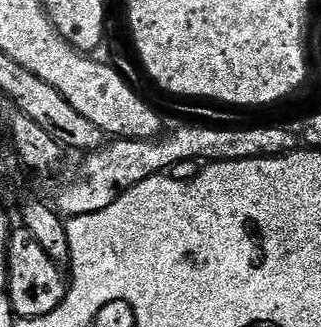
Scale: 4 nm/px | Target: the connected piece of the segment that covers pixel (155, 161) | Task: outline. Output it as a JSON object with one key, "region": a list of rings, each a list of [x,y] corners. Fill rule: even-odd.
{"region":[[[212,125],[216,127],[178,127],[175,131],[167,130],[158,136],[157,139],[114,139],[91,151],[85,156],[86,159],[78,167],[78,172],[63,185],[58,191],[58,203],[56,207],[63,216],[87,215],[96,213],[100,209],[108,209],[112,201],[116,201],[128,189],[140,185],[140,181],[148,181],[153,175],[161,175],[169,172],[172,165],[180,161],[192,161],[193,159],[211,163],[227,163],[228,161],[244,161],[245,159],[271,159],[281,155],[290,155],[299,150],[300,139],[297,134],[290,132],[286,127],[266,126],[259,131],[256,126],[228,125],[232,127],[218,127],[222,125]]]}

